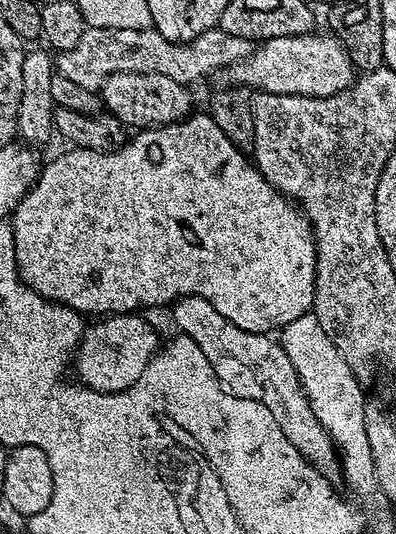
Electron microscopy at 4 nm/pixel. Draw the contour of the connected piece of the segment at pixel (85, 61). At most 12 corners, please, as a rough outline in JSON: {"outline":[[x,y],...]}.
{"outline":[[85,26],[59,52],[62,77],[99,92],[111,75],[192,85],[250,57],[253,40],[213,29],[172,43],[152,27]]}

